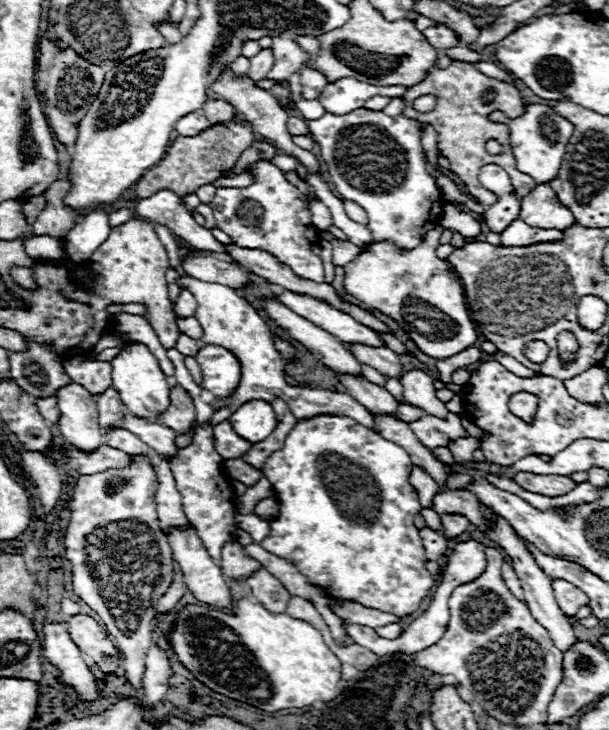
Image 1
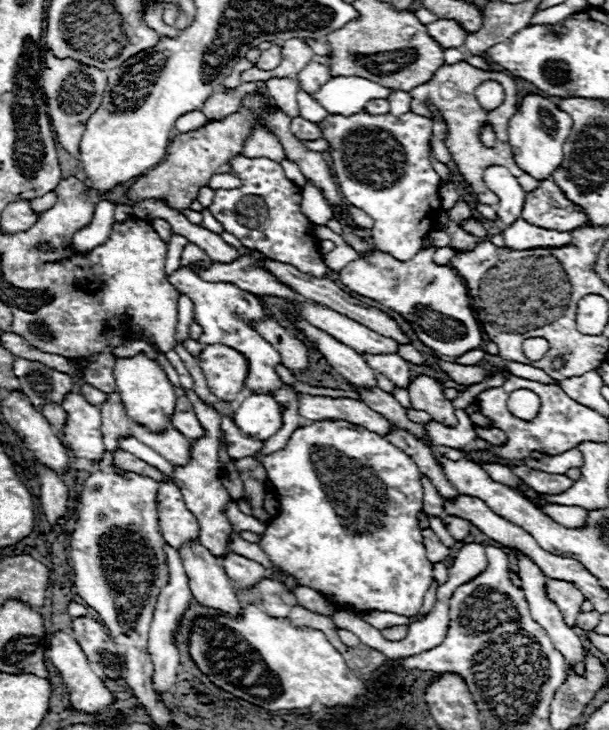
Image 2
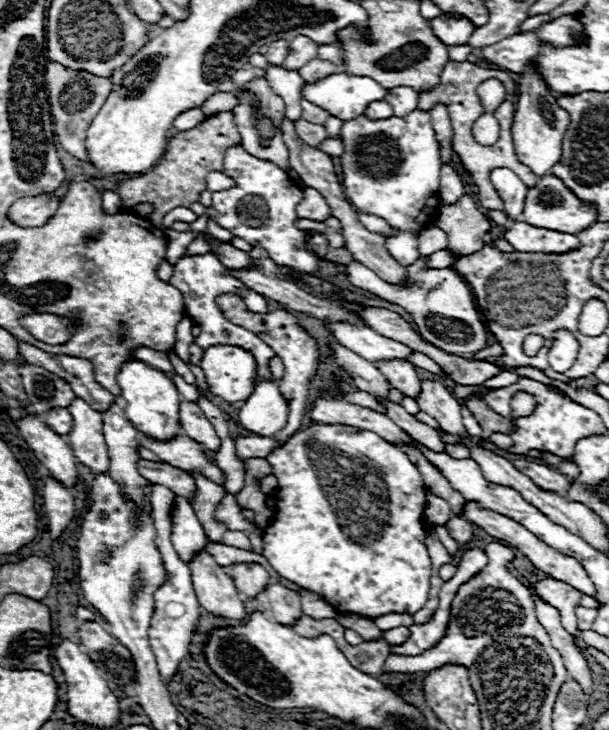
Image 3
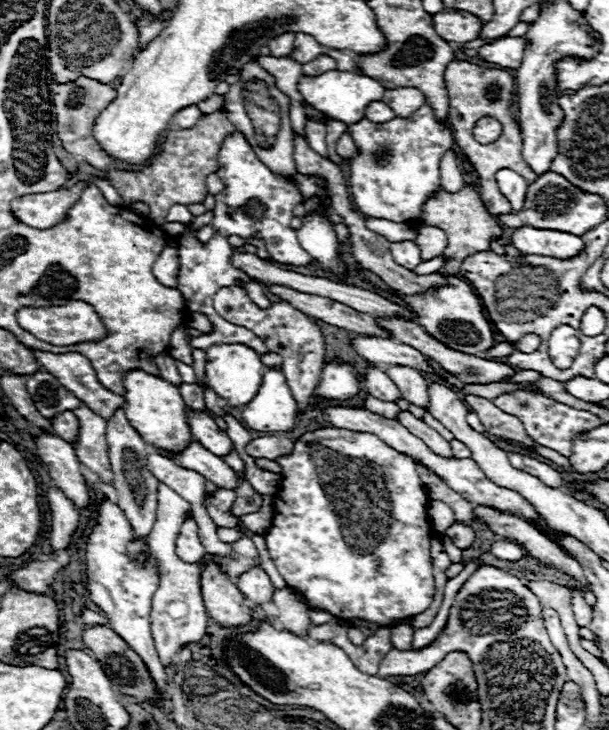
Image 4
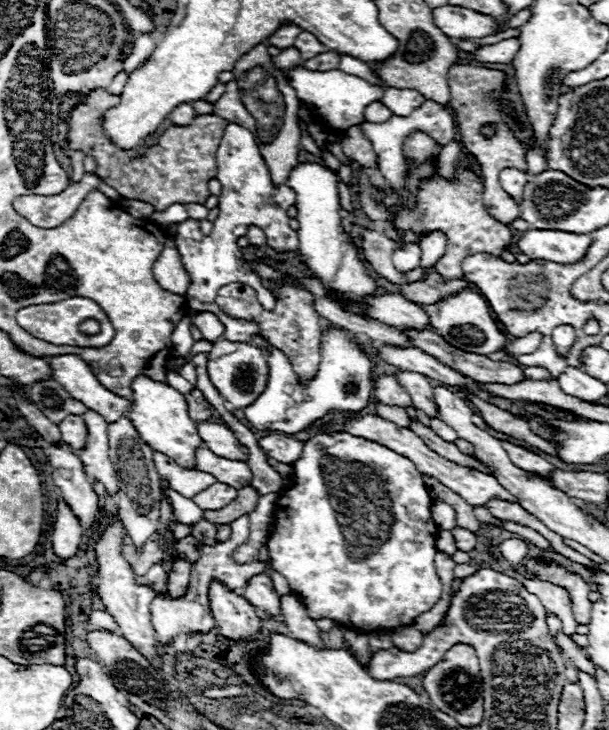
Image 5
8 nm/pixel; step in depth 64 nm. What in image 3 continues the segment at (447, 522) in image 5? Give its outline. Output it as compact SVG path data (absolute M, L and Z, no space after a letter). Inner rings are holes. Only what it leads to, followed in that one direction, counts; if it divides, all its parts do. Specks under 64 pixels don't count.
M426 492L426 510L424 510L424 514L426 514L426 522L430 526L446 526L446 522L452 516L452 510L442 498L432 496L430 492Z

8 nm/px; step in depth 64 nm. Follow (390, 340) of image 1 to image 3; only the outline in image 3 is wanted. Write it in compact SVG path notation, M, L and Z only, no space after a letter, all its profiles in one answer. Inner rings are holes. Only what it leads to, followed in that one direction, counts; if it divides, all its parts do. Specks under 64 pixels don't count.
M413 352L407 359L416 367L426 369L436 375L443 376L443 370L432 359L420 352Z

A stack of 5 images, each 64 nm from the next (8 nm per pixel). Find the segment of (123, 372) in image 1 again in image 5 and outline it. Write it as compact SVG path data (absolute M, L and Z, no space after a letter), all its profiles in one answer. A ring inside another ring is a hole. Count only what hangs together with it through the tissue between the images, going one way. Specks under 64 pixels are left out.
M138 376L134 380L134 396L132 396L132 412L130 412L130 422L134 428L138 428L138 434L150 448L156 452L162 452L170 456L178 466L182 468L194 468L196 470L196 448L204 446L204 440L198 434L198 424L190 418L188 414L188 404L186 398L174 390L168 384L154 382L148 376Z

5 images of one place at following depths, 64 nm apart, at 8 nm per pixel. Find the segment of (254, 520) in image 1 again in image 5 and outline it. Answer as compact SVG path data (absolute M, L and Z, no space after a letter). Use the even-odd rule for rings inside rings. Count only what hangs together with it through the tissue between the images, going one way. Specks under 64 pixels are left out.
M216 482L210 488L198 492L198 496L194 496L192 500L202 508L202 510L218 510L226 504L230 504L234 498L238 496L236 488L230 488L228 484Z

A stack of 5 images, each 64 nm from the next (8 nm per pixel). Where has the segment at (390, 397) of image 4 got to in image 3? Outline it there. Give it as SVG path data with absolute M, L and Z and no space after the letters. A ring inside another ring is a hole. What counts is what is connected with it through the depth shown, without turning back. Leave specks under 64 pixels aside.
M334 344L332 350L336 356L336 362L342 366L342 370L346 370L354 378L354 384L358 386L358 390L364 390L380 398L388 398L390 384L372 362L362 360L358 354L354 354L352 350L340 344Z

